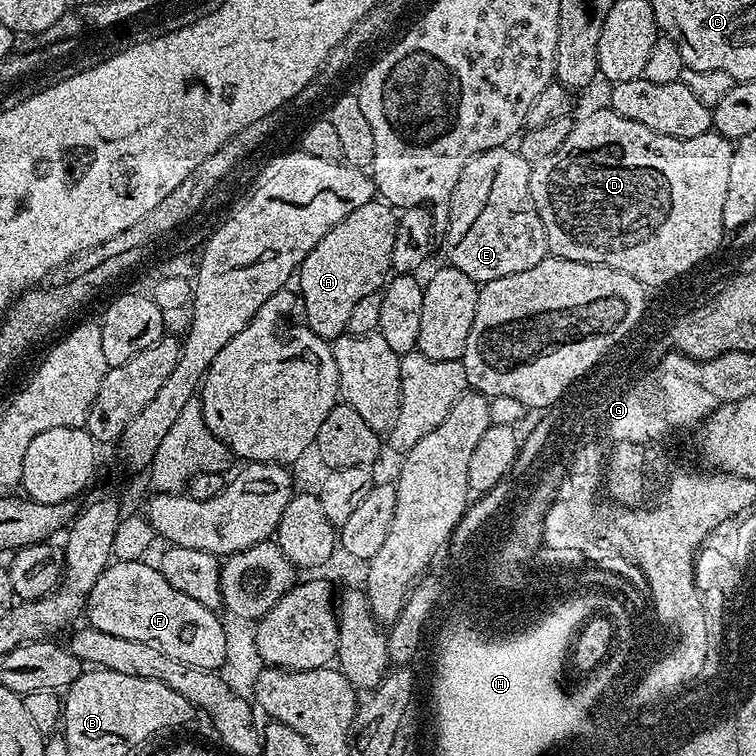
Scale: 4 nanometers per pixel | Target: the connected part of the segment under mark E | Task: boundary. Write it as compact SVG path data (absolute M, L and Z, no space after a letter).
M521 154L516 164L510 164L506 170L498 170L492 178L494 190L486 192L486 212L482 218L474 216L480 220L480 224L474 230L450 228L451 238L456 239L456 245L452 248L451 267L466 274L466 278L470 278L478 286L504 286L509 282L531 277L532 270L540 267L543 269L544 259L549 259L550 249L546 230L542 226L534 192L532 196L532 175L526 156Z

